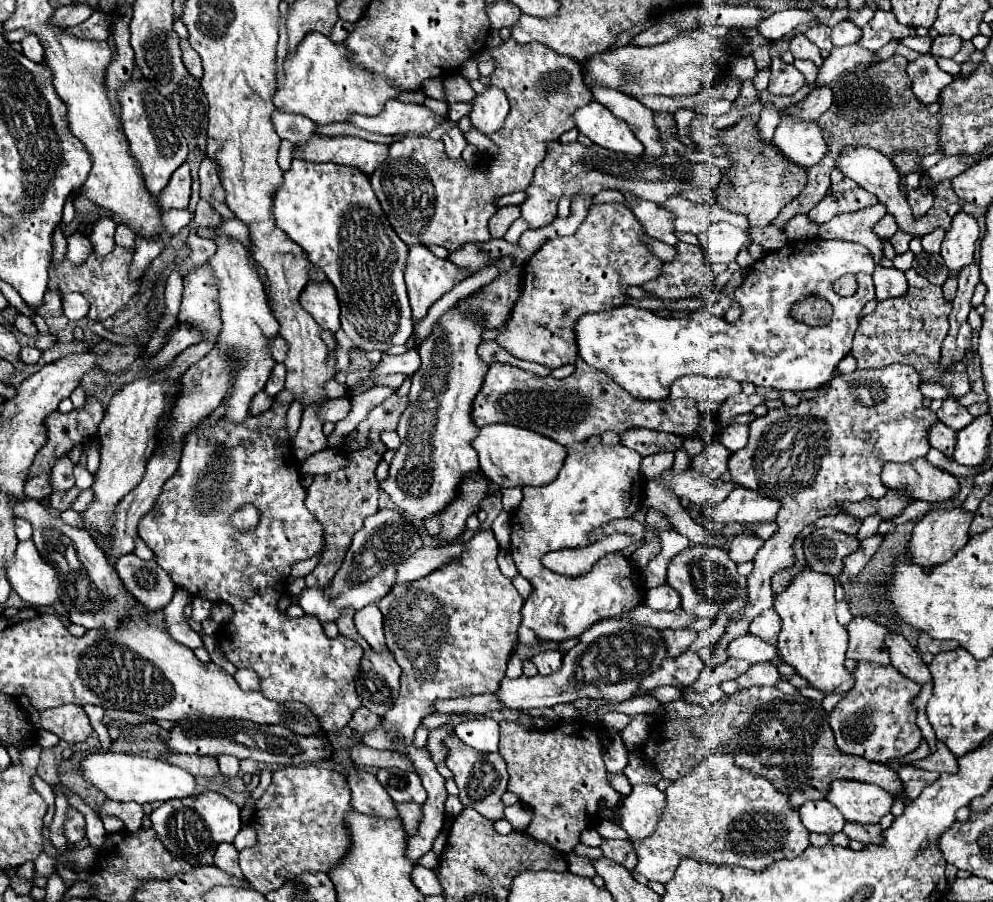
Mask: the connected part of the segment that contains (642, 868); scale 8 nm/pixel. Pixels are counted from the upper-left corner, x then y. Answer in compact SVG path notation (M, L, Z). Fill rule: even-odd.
M728 755L704 759L690 775L666 789L666 799L668 805L656 831L642 841L634 841L634 849L640 849L634 869L648 881L666 885L684 857L762 871L774 861L798 857L810 845L810 833L802 825L798 809L788 803L790 797L776 791L768 779L738 767Z

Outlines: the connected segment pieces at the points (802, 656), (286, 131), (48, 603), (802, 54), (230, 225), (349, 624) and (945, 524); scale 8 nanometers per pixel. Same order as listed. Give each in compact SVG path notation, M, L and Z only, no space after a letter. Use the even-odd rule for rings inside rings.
M810 567L796 575L784 593L774 597L774 609L782 617L782 631L776 643L780 659L824 695L848 693L854 685L854 677L842 665L846 659L848 633L836 621L834 607L834 577L814 573Z
M280 109L272 113L272 123L276 127L278 137L288 139L294 145L304 145L316 133L316 123L302 115L290 115Z
M32 539L18 543L14 561L8 563L8 581L30 607L52 607L60 601L58 573L38 555Z
M800 33L794 35L794 39L792 39L792 43L790 43L790 51L792 51L794 59L808 59L808 61L812 61L816 67L822 65L820 49L818 49L814 43L810 43L810 41L806 39L806 35L800 35Z
M240 219L224 221L220 227L222 227L222 233L226 233L226 235L238 239L240 243L244 243L244 245L248 247L248 229L246 229L246 225L244 225Z
M346 609L346 613L342 613L342 617L340 617L338 621L334 621L334 623L338 625L340 635L354 639L354 641L356 641L356 643L358 643L358 645L360 645L360 647L366 651L366 649L370 649L370 645L366 643L366 640L362 639L362 635L356 631L352 617L354 617L354 609Z
M954 507L952 511L930 511L926 513L914 527L912 539L908 543L908 551L910 557L916 565L920 565L924 569L924 573L930 573L932 567L946 563L950 557L954 557L968 541L968 527L972 523L974 515L966 513L960 507Z

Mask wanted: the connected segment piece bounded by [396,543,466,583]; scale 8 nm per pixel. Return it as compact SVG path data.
M454 543L446 547L422 547L410 555L400 567L396 583L410 583L426 577L434 569L448 565L452 559L458 559L466 551L466 543Z

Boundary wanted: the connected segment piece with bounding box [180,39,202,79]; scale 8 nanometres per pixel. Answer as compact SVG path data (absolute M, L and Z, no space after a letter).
M180 39L180 49L182 49L182 61L184 61L186 69L190 71L190 75L200 79L202 77L202 61L200 61L198 53L194 53L194 49L190 47L190 43L186 39Z

